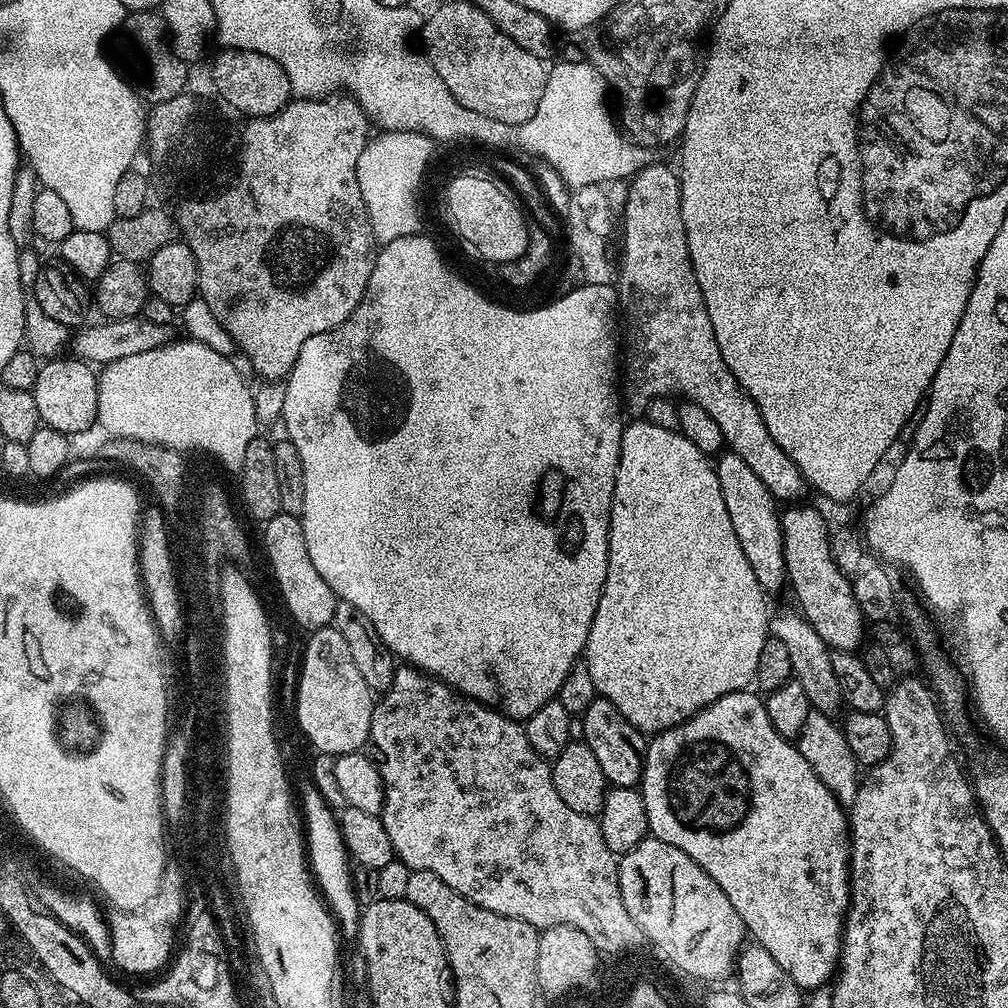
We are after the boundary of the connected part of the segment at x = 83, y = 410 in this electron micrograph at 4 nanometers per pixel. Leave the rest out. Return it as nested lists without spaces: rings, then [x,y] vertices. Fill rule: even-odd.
[[[52,358],[41,363],[38,382],[32,387],[34,402],[38,402],[40,423],[45,428],[53,428],[69,437],[76,431],[86,430],[96,422],[98,406],[98,372],[91,363],[79,358],[64,360]]]

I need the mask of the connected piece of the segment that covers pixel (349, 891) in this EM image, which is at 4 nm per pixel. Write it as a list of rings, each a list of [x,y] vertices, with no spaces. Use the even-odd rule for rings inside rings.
[[[304,776],[298,786],[298,796],[304,802],[302,818],[304,821],[306,856],[309,861],[310,870],[315,883],[327,904],[333,912],[335,921],[341,928],[341,935],[355,939],[359,935],[359,919],[362,911],[357,902],[357,896],[353,892],[352,871],[345,844],[342,842],[339,819],[335,811],[319,794],[313,786],[311,777]]]

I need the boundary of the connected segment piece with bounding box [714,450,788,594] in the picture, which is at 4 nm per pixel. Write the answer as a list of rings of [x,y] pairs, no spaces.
[[[724,450],[715,457],[714,467],[718,474],[718,486],[722,486],[722,498],[726,502],[726,511],[730,514],[730,523],[734,525],[734,534],[738,534],[738,542],[742,546],[742,554],[746,554],[746,562],[750,562],[750,570],[754,570],[754,578],[758,578],[760,587],[765,593],[772,594],[785,587],[788,575],[782,550],[782,526],[778,501],[766,490],[762,478],[750,470],[749,464],[738,454]]]

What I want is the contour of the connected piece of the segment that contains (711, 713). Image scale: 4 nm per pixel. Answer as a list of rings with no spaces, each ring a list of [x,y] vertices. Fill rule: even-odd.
[[[752,690],[731,692],[718,698],[710,706],[706,706],[697,716],[692,716],[682,724],[675,724],[665,732],[657,732],[647,741],[643,754],[643,776],[639,782],[639,790],[646,802],[646,818],[648,831],[662,842],[670,842],[670,846],[678,846],[682,854],[690,854],[718,886],[730,898],[730,906],[738,910],[738,918],[742,918],[747,935],[755,943],[770,950],[774,962],[790,974],[790,978],[801,990],[820,988],[833,979],[840,962],[840,945],[844,934],[844,918],[848,911],[848,886],[850,883],[850,820],[839,800],[830,789],[823,784],[821,778],[811,768],[809,762],[799,752],[797,745],[787,740],[774,726],[768,717],[768,711],[761,697],[756,697]]]

